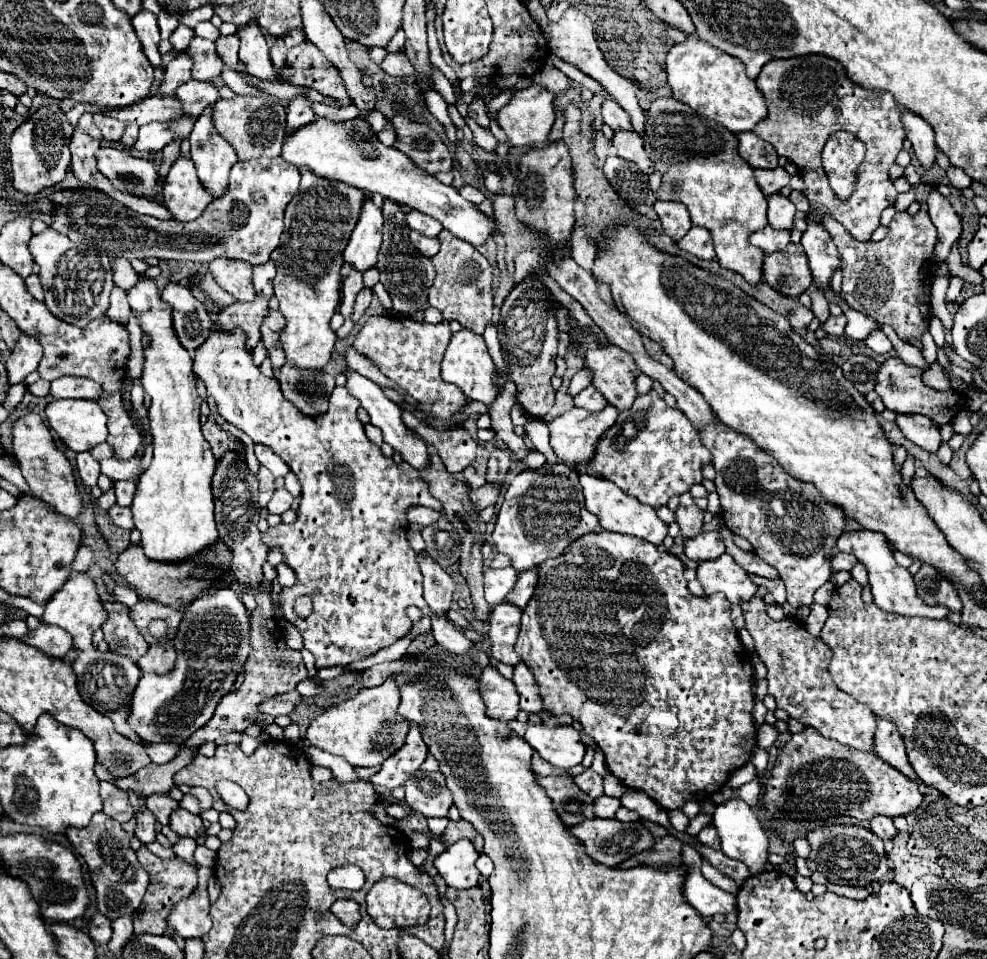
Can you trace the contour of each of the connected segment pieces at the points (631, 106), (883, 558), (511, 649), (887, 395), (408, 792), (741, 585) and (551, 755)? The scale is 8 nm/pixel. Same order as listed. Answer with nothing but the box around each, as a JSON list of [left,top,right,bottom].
[[541,7,645,135],[837,529,951,619],[489,603,521,665],[875,359,967,427],[405,771,453,817],[697,553,759,605],[525,725,585,769]]

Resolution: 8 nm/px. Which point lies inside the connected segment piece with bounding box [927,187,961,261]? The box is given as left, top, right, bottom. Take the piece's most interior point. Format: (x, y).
(942, 214)

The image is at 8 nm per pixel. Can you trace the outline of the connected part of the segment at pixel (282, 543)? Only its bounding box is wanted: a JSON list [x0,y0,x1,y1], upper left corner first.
[193,329,441,669]

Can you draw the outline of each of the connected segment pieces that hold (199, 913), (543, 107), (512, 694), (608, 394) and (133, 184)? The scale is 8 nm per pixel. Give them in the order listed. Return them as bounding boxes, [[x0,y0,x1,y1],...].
[[167,867,211,939],[499,83,555,145],[479,667,519,721],[585,345,639,413],[97,147,157,197]]

